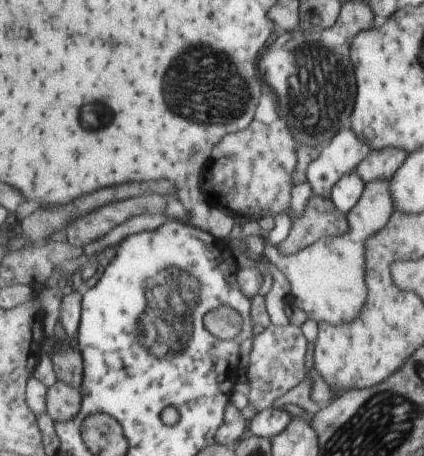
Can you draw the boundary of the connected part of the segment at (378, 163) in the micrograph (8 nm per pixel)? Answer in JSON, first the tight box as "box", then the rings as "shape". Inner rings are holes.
{"box":[356,149,408,185],"shape":[[[381,149],[381,151],[372,151],[372,153],[361,163],[356,171],[365,181],[365,185],[373,181],[391,181],[401,169],[404,162],[408,159],[407,151],[403,149]]]}

